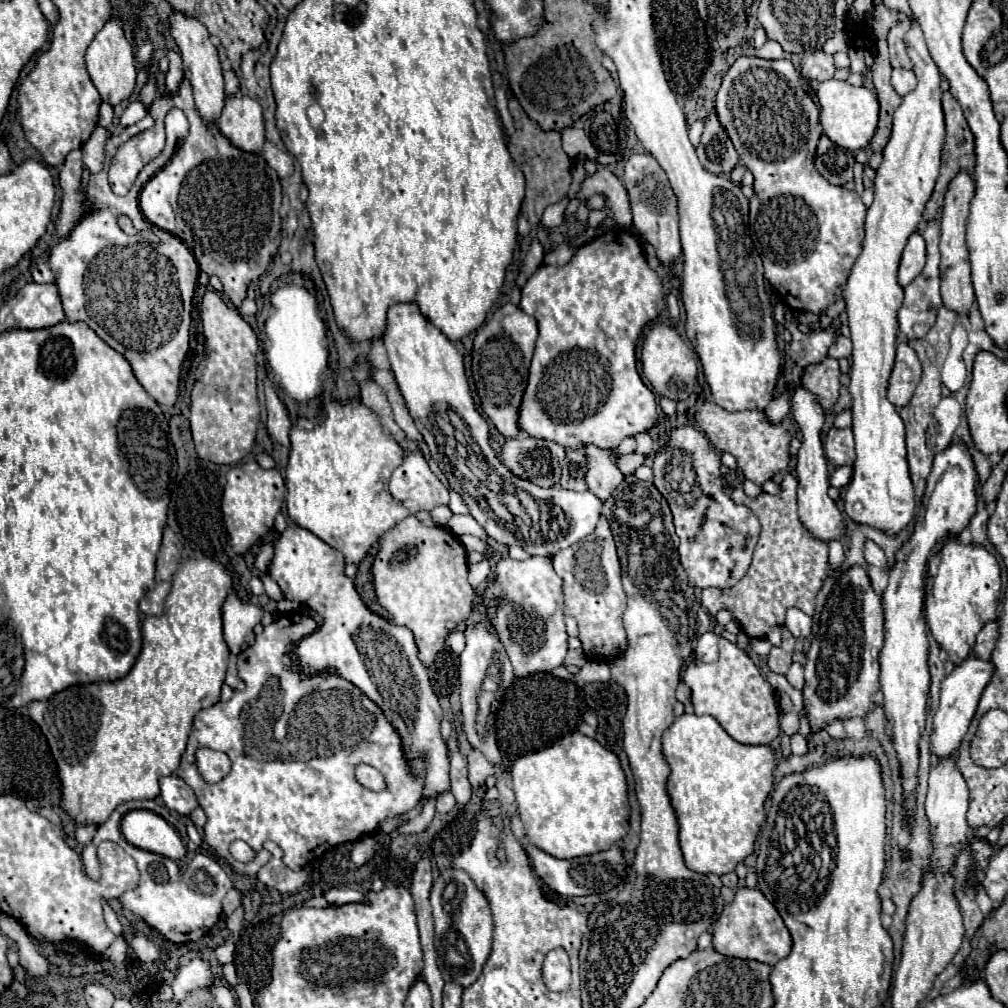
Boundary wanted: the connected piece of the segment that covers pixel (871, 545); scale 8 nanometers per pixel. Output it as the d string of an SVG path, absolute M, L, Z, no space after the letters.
M866 539L864 543L864 557L870 565L876 565L880 569L886 569L886 557L884 557L884 551L870 539Z

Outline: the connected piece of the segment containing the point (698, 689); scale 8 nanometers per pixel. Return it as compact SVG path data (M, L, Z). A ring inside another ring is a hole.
M720 639L720 659L716 663L700 663L694 661L686 667L686 673L682 681L690 687L692 691L692 705L696 715L712 715L724 729L726 733L736 739L738 743L744 745L770 745L778 733L780 733L780 723L778 723L778 703L776 703L776 693L770 687L770 683L760 675L758 667L754 661L734 643Z

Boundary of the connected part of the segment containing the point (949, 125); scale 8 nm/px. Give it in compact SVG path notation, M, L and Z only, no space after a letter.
M946 91L942 95L942 109L944 109L944 117L946 117L946 143L944 143L944 149L942 149L942 165L940 165L940 175L936 179L936 187L934 187L934 193L924 209L924 221L934 221L934 219L940 219L940 211L942 211L942 205L944 205L944 197L946 197L946 191L950 189L950 181L958 175L958 173L972 173L974 171L974 165L976 165L976 153L974 153L974 135L964 119L964 113L962 113L962 107L958 105L958 101Z

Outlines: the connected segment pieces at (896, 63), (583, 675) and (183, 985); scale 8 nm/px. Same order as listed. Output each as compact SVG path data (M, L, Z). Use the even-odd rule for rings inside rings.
M902 21L896 27L892 27L888 33L889 58L893 68L912 69L914 67L906 53L906 45L902 41L902 35L908 31L908 27L910 27L910 23Z
M590 661L590 663L584 663L580 667L580 673L572 675L569 681L574 682L578 687L582 687L588 682L610 681L610 677L612 677L612 671L610 671L610 665L606 661Z
M194 959L190 961L186 967L180 969L180 973L176 975L172 989L174 989L174 1003L178 1003L188 991L198 989L198 987L208 987L212 983L212 973L210 973L210 965L202 959Z

